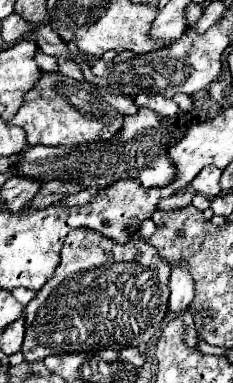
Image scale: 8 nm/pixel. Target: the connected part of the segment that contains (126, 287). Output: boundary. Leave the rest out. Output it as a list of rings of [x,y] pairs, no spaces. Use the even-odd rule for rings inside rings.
[[[90,228],[72,230],[62,246],[54,278],[36,292],[24,310],[24,360],[38,362],[50,354],[104,348],[118,352],[146,344],[168,312],[168,268],[170,264],[138,232],[130,234],[126,244],[118,244]]]

